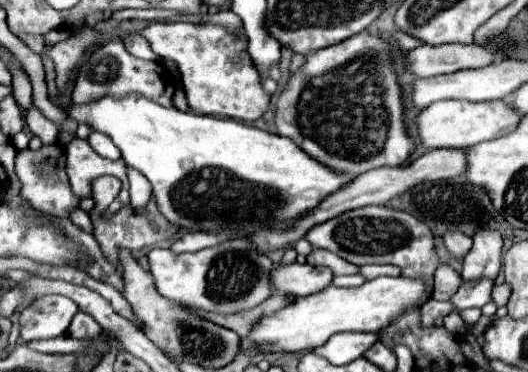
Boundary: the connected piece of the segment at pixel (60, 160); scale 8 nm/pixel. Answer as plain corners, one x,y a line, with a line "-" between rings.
48,145
38,151
24,149
16,155
16,175
22,183
22,197
28,199
38,211
44,211
54,217
68,217
72,207
78,207
78,197
72,193
66,171
64,171
66,155
58,145

